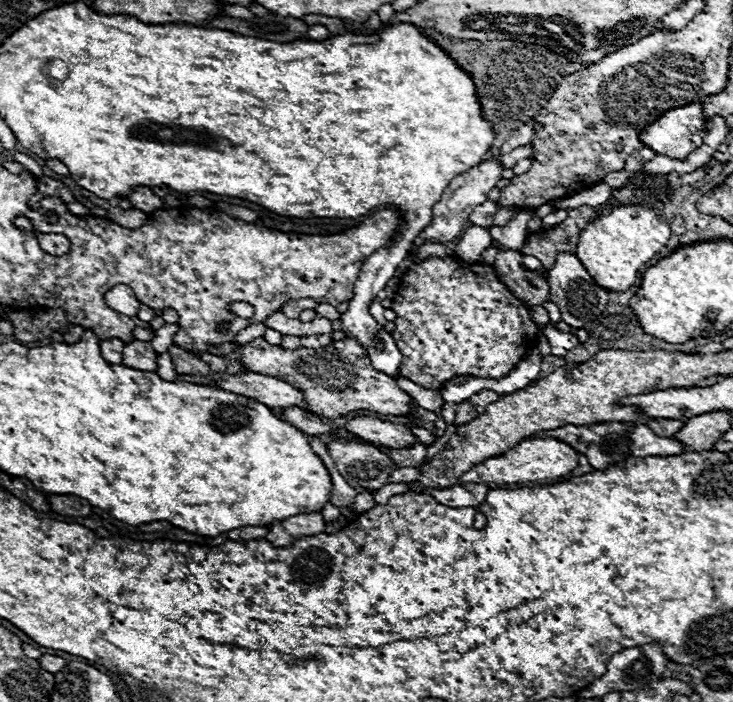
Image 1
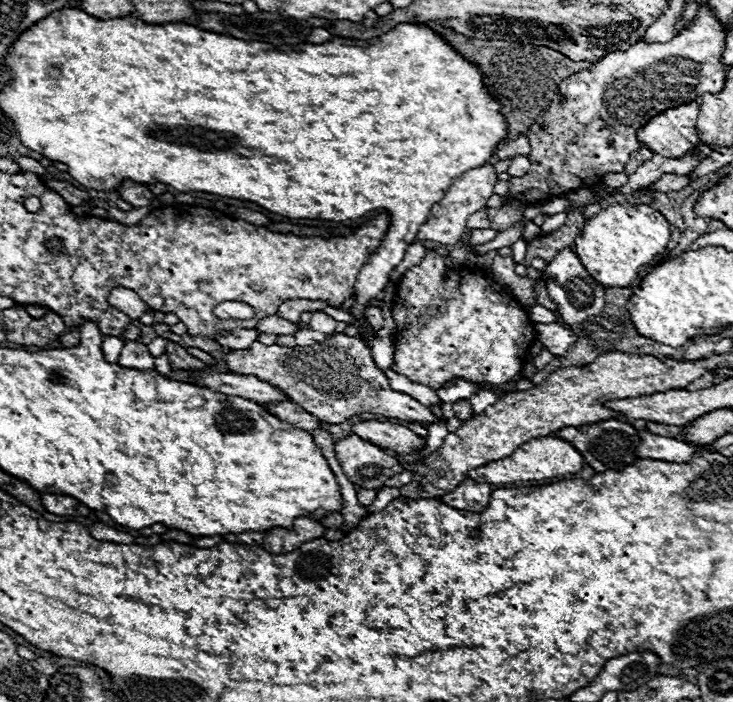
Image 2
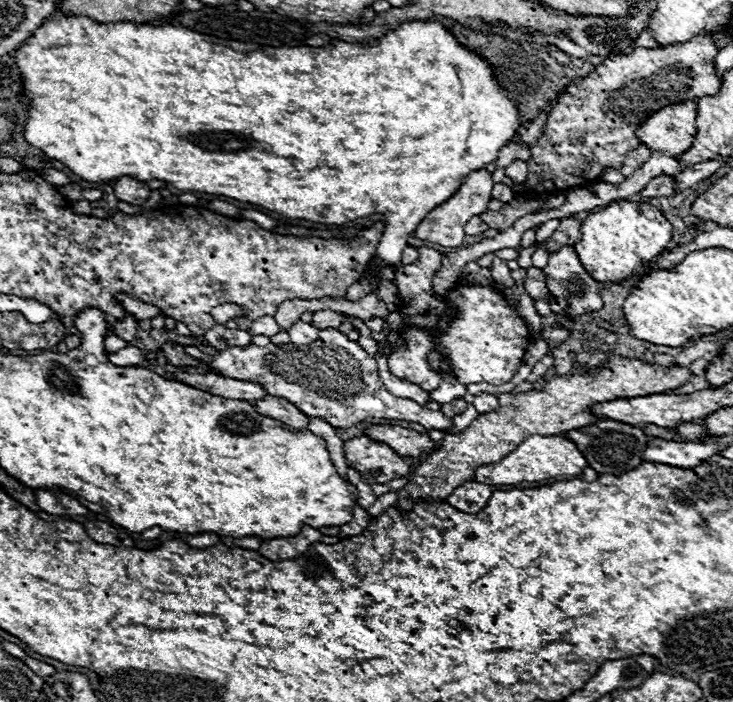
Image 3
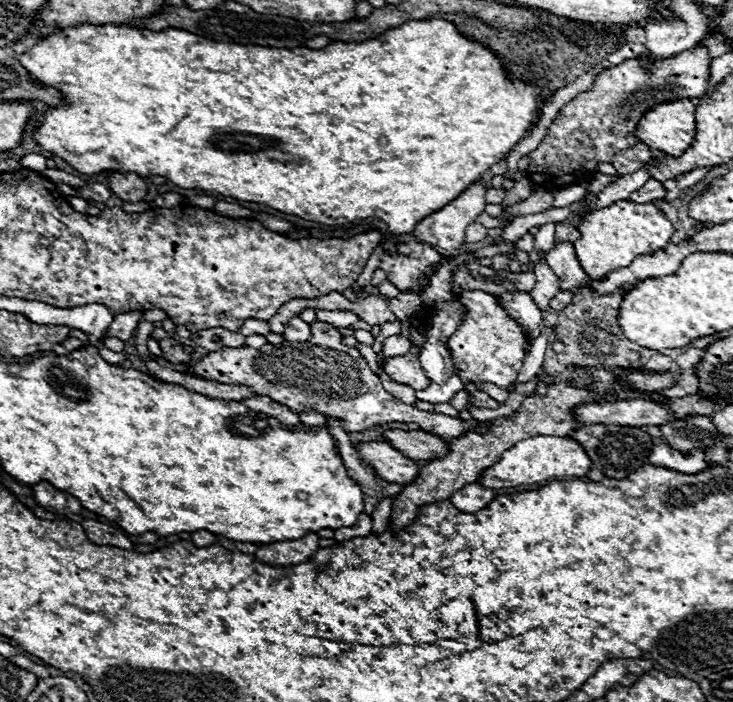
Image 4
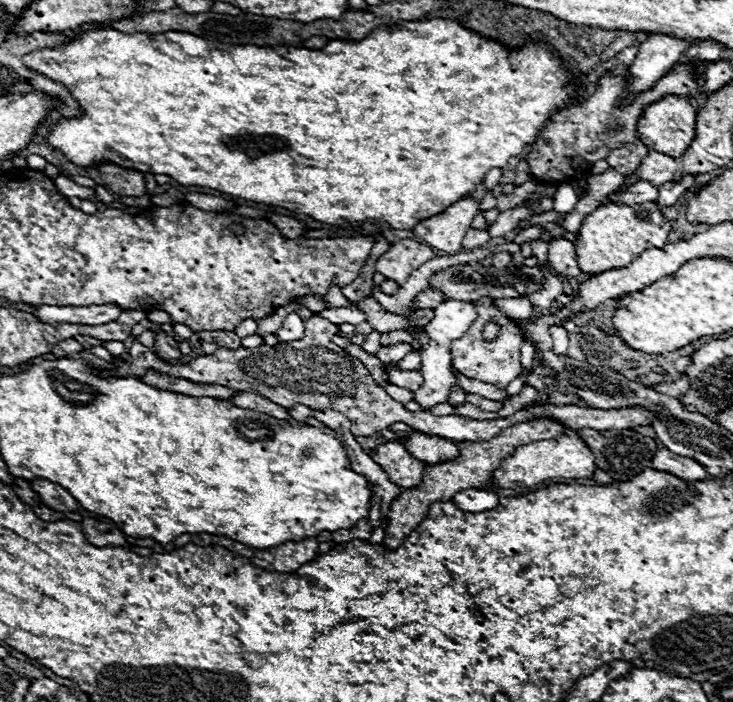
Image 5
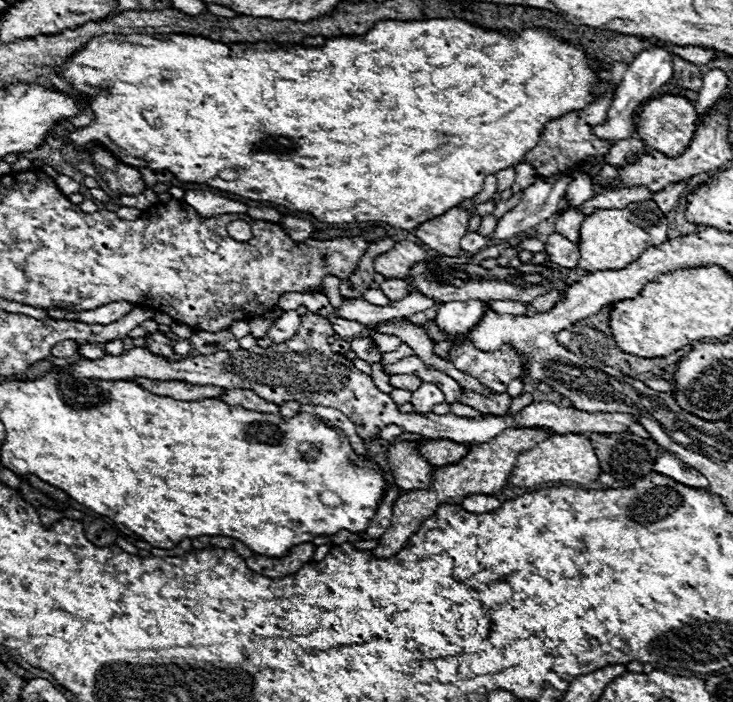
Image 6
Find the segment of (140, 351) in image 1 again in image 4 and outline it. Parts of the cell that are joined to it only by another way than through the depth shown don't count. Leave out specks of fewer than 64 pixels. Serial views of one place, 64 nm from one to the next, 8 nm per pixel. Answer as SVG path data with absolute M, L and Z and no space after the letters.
M100 348L100 354L102 354L102 358L108 362L108 364L120 364L120 362L124 362L124 360L128 360L128 354L126 352L112 352L112 350L108 350L108 348Z

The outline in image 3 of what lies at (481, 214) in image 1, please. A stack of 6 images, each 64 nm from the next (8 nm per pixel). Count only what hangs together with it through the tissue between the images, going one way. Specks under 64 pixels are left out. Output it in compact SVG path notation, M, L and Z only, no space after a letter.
M474 216L474 218L466 224L466 234L470 234L470 236L478 236L478 234L482 234L484 230L488 230L488 224L482 222L480 216Z

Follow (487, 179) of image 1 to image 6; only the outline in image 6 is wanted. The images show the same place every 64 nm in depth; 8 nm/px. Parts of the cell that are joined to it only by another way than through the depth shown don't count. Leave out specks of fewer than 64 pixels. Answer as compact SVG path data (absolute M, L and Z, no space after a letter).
M454 206L442 216L436 216L416 228L416 236L432 250L440 252L442 256L458 256L460 254L460 240L466 234L468 220L472 216L470 208Z

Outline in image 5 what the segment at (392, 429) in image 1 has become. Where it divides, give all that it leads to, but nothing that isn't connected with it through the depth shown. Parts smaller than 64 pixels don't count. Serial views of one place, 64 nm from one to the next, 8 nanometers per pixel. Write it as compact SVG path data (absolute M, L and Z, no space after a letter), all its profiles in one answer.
M412 432L410 436L400 438L402 446L414 454L414 458L426 462L426 464L438 464L446 462L458 456L458 446L454 442L446 442L444 438L430 438L426 434Z

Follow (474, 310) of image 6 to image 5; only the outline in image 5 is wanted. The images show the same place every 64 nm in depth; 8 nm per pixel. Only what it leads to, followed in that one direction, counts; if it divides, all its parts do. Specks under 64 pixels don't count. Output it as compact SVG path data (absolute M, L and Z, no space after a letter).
M444 300L438 308L434 308L434 318L424 326L426 334L428 334L428 344L424 350L420 350L422 354L422 374L426 378L426 382L422 384L420 390L414 392L414 400L424 406L424 408L432 408L436 404L448 402L448 394L450 390L458 384L456 376L454 376L454 368L452 368L452 358L450 358L450 342L454 338L460 338L468 326L472 324L472 320L476 318L474 306L470 302L450 302Z

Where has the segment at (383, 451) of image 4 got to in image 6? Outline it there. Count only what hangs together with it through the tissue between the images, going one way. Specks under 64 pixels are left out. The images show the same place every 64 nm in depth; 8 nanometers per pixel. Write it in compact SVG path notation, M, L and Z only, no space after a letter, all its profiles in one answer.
M396 442L386 448L386 462L390 464L390 472L394 476L394 482L402 490L424 490L430 486L430 474L432 474L432 464L428 464L422 456L418 456L414 442Z

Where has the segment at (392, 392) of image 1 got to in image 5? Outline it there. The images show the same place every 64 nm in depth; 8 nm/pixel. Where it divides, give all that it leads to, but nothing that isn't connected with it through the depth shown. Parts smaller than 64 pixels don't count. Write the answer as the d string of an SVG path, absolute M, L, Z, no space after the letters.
M318 314L306 320L306 334L302 340L296 342L284 342L276 344L270 350L260 348L220 348L214 354L198 356L186 364L180 366L168 366L164 364L154 352L150 352L144 344L134 340L130 348L130 360L124 364L118 364L114 372L118 376L134 374L142 376L148 368L162 370L172 376L188 378L192 382L206 382L206 384L220 384L236 390L252 390L264 398L268 398L274 404L280 404L284 408L292 408L294 404L304 404L312 410L338 410L342 412L350 424L354 436L372 436L374 432L388 428L396 422L404 422L412 426L418 432L446 438L452 442L464 442L464 440L490 440L494 438L502 428L512 426L514 422L524 422L536 416L552 416L560 422L564 422L572 430L582 428L594 428L594 430L624 430L634 426L650 426L654 420L654 414L648 410L642 410L642 406L626 408L626 410L590 410L588 406L538 406L532 410L520 410L508 418L500 420L472 420L464 416L434 416L430 412L410 412L404 408L404 404L390 398L382 386L376 384L376 380L370 376L370 372L364 368L364 364L358 358L352 358L346 350L336 346L332 342L332 336L338 334L336 324L320 318Z

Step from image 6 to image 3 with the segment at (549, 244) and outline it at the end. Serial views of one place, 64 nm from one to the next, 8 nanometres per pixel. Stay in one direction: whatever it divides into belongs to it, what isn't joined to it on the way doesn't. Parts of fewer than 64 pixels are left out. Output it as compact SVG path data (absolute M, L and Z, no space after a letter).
M564 246L558 252L550 254L544 268L546 284L552 296L568 300L568 316L578 318L602 308L600 290L602 282L596 282L580 264L578 254L572 246Z

